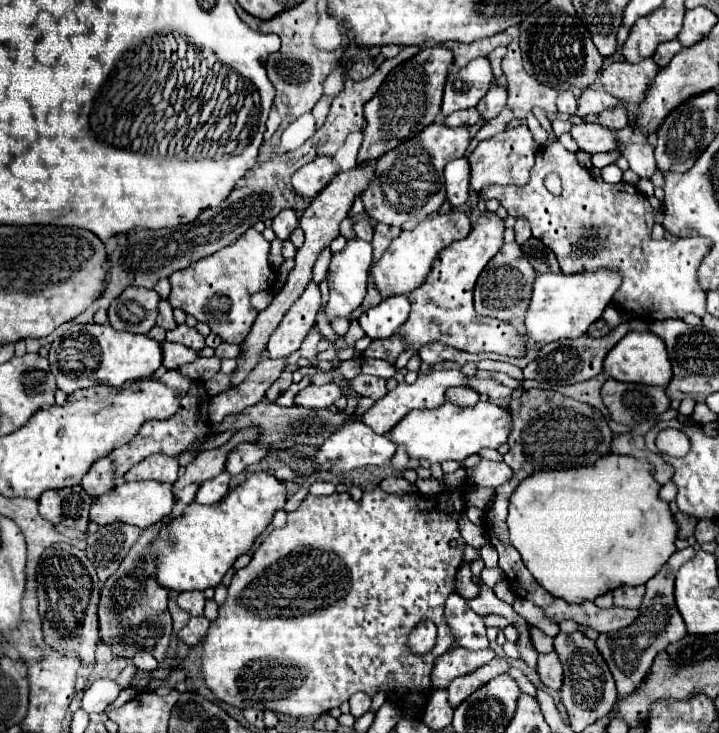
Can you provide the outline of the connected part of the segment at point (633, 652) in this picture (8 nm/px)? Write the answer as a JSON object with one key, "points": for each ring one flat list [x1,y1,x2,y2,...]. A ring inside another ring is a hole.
{"points":[[691,546,685,548,685,550,675,552,669,558,669,562,645,584,647,594,645,594,645,600,643,600,643,606,641,606,641,616,637,618,635,624,631,624,623,630,617,630,617,632,607,632,607,634,597,636,595,646,601,652,601,656,605,658,611,674,615,678,617,696,619,696,617,700,623,700,625,696,629,696,641,684,641,680,645,678,645,674,649,672,649,668,653,664,653,658,663,648,667,648,667,644,677,642,687,634,685,622,683,622,683,618,681,618,681,614,675,606,673,580,675,580,675,574,677,574,679,566,689,562,693,556,695,556,695,550]]}

